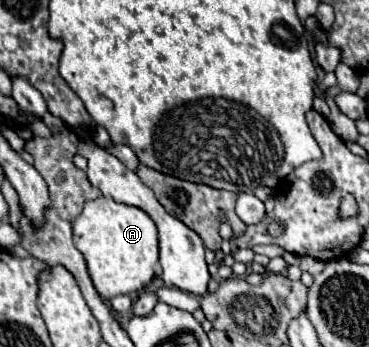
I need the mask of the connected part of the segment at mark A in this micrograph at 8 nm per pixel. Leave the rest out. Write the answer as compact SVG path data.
M107 197L87 201L81 215L73 223L73 241L83 253L91 281L103 299L133 295L155 275L155 265L159 261L157 227L139 207L119 205Z

